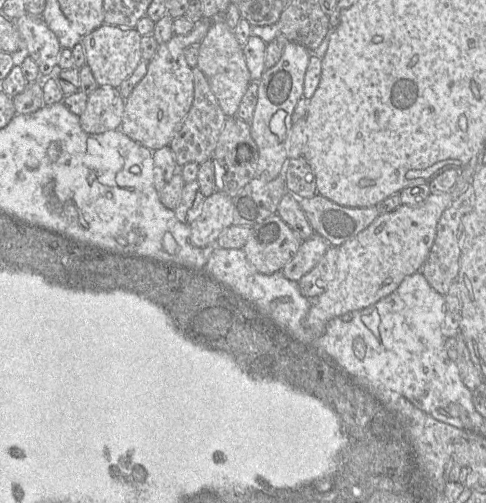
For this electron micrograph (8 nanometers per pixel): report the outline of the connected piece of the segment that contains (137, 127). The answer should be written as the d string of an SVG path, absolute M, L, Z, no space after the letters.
M201 19L188 34L174 34L167 42L160 44L148 62L145 76L125 100L121 131L152 152L170 145L192 106L194 79L192 68L185 59L185 50L191 45L199 45L212 22L213 19Z

